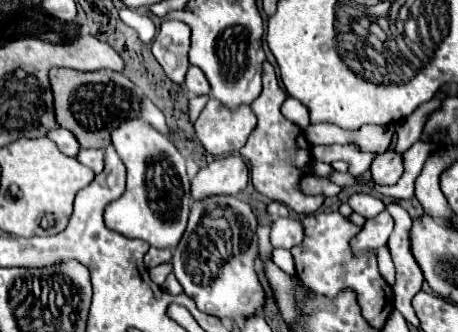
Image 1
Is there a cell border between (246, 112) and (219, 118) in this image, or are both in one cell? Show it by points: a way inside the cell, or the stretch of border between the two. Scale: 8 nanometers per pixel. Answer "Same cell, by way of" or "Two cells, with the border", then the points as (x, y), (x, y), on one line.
Same cell, by way of (231, 123)

